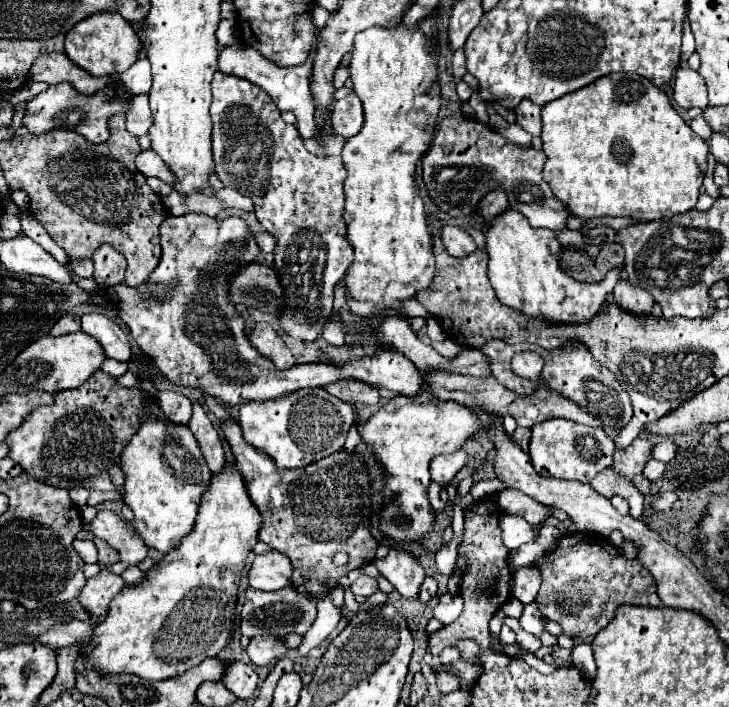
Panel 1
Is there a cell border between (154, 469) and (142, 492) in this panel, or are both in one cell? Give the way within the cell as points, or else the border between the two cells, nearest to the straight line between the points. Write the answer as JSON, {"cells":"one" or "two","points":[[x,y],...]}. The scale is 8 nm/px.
{"cells":"one","points":[[148,482]]}

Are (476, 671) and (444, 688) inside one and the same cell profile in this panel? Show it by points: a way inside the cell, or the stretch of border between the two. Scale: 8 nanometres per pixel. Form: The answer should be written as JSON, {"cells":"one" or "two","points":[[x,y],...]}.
{"cells":"two","points":[[435,670],[451,670],[451,672],[455,672],[455,674],[460,676],[460,689]]}

